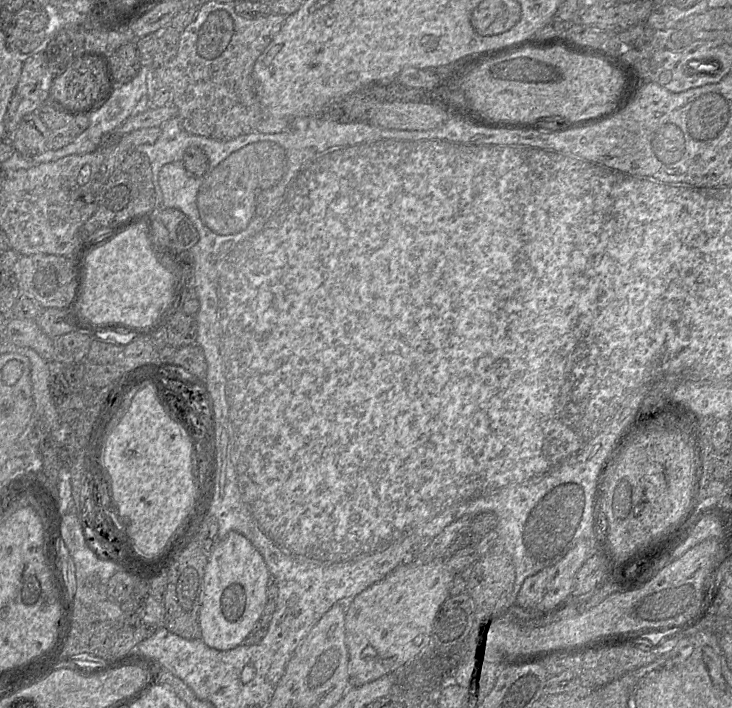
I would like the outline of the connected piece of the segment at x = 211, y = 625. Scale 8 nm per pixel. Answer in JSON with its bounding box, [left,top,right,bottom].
[199,532,270,650]

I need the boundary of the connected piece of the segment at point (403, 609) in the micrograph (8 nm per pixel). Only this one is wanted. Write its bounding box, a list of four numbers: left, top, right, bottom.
[345,558,454,687]

